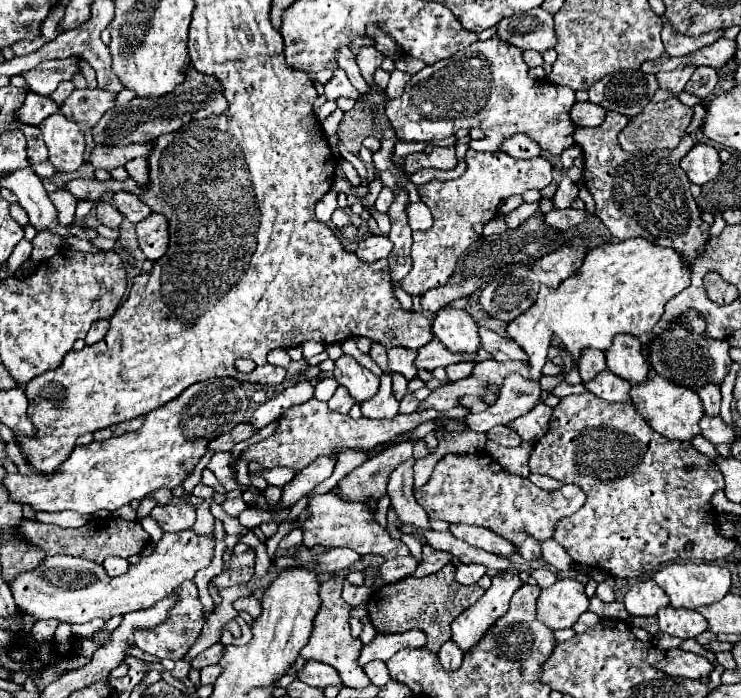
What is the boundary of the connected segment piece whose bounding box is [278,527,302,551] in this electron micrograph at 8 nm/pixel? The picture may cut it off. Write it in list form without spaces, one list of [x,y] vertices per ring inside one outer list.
[[[296,527],[290,535],[286,535],[282,541],[280,541],[280,551],[284,549],[284,551],[288,551],[288,549],[292,549],[292,547],[298,547],[302,543],[302,531]]]

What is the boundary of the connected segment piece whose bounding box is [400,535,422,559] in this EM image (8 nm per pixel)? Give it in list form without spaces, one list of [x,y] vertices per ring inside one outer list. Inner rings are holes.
[[[402,535],[400,539],[402,539],[402,543],[410,549],[410,553],[412,553],[416,559],[422,557],[422,543],[420,543],[416,537],[412,537],[412,535]]]

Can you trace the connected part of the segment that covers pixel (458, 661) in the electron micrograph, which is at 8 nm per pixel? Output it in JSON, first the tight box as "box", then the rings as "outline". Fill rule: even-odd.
{"box":[438,639,464,671],"outline":[[[450,639],[448,643],[444,643],[444,647],[440,647],[438,657],[440,657],[440,663],[444,665],[444,669],[456,671],[462,665],[464,653],[460,653],[460,647],[456,647],[456,643],[452,643],[452,639]]]}

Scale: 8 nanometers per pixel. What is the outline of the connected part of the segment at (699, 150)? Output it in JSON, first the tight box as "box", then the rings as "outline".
{"box":[680,143,722,185],"outline":[[[704,143],[694,145],[680,163],[688,179],[696,185],[704,185],[712,181],[720,173],[720,165],[722,163],[718,159],[718,151],[712,145],[704,145]]]}

